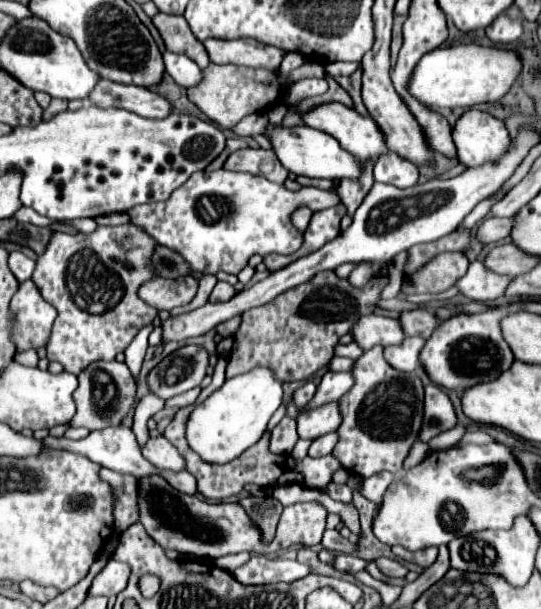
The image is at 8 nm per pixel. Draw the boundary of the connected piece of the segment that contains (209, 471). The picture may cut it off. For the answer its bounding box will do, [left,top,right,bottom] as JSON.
[164,357,344,499]

